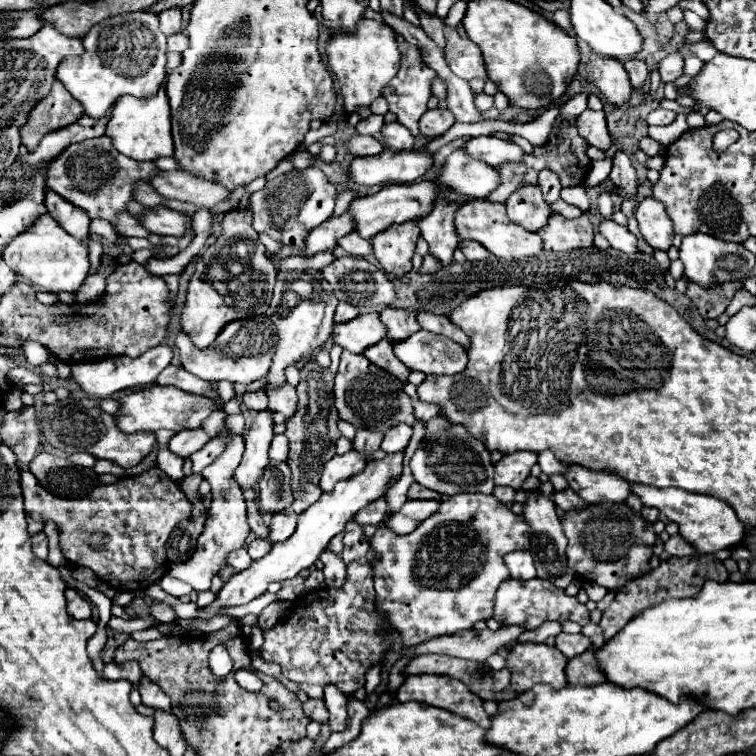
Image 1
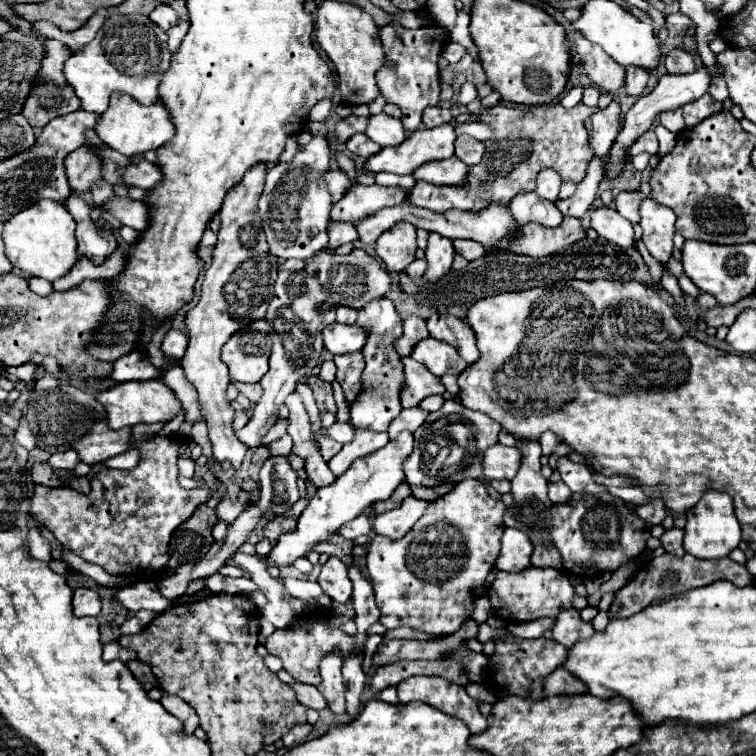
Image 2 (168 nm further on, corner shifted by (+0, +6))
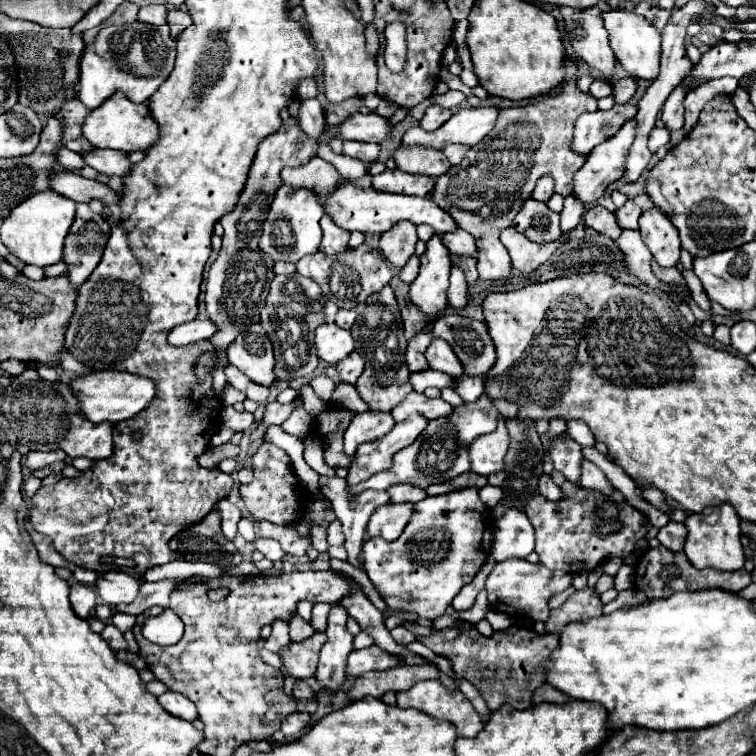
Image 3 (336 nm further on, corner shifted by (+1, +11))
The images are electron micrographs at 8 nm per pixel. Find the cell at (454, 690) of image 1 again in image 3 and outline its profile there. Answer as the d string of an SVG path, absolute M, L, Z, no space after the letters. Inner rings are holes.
M424 680L396 696L400 708L414 708L432 718L454 724L458 736L474 738L484 728L470 700L462 692L448 692L448 688L440 688L436 680Z

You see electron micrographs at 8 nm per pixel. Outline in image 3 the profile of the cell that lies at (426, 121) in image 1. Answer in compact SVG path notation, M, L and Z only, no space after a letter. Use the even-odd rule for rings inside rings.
M430 106L430 108L426 110L426 114L424 114L424 118L420 120L420 126L422 126L424 130L436 130L436 128L440 128L450 116L452 116L450 110L440 108L440 106Z

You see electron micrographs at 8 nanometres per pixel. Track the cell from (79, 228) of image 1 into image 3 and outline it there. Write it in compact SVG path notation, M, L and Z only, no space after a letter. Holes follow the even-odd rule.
M78 204L74 224L64 240L66 276L74 288L88 280L102 258L102 250L110 236L110 224L104 216L92 212L88 204Z

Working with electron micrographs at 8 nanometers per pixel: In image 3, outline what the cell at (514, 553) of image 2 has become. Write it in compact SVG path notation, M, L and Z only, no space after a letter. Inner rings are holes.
M508 508L502 518L494 522L494 538L490 546L490 554L496 562L508 560L508 558L526 558L534 550L534 528L528 520L528 516L518 508Z

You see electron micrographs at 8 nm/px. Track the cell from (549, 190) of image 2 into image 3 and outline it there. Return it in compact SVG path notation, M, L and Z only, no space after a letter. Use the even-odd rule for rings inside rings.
M542 176L532 192L532 198L534 200L540 200L540 202L548 202L548 198L554 194L554 180L552 176Z

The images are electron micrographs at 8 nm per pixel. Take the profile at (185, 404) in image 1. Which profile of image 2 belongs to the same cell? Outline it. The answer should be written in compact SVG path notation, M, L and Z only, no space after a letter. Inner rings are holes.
M161 379L151 381L125 381L117 383L111 389L97 393L97 399L107 409L107 423L111 429L133 427L137 423L165 423L181 411L181 403L173 389L169 389Z

